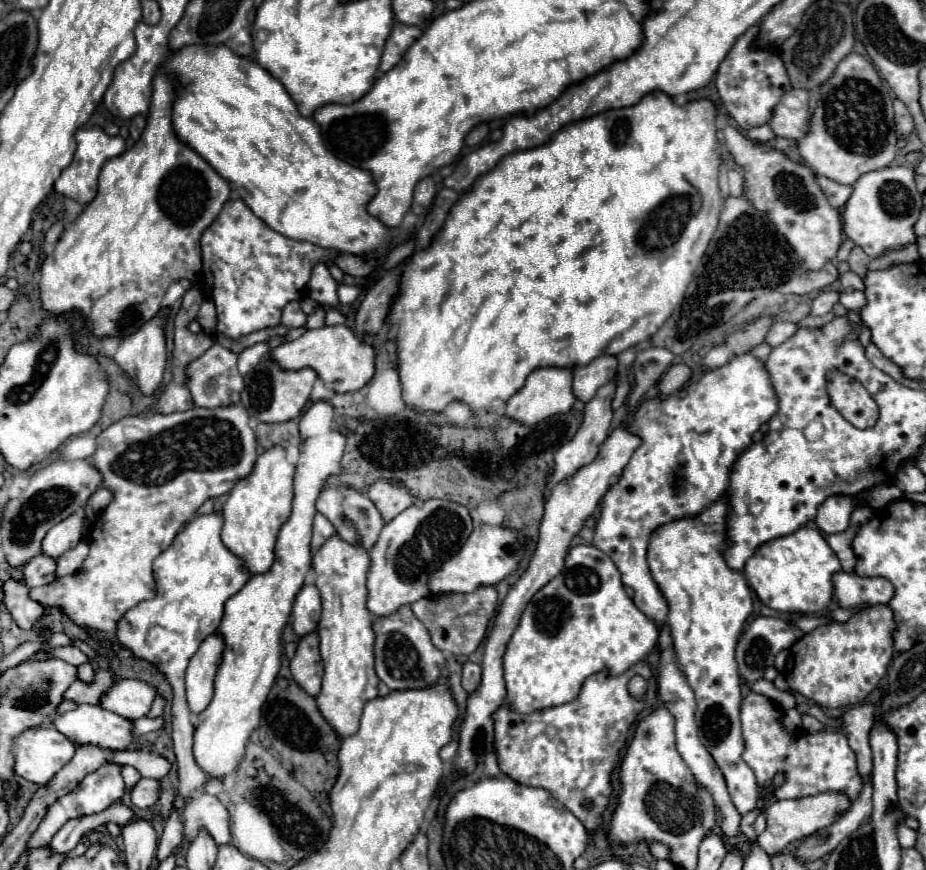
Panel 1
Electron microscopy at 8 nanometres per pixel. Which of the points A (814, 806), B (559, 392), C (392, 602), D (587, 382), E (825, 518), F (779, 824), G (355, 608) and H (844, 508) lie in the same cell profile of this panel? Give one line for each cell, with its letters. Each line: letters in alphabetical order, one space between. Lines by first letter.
A F
B
C
D
E H
G

